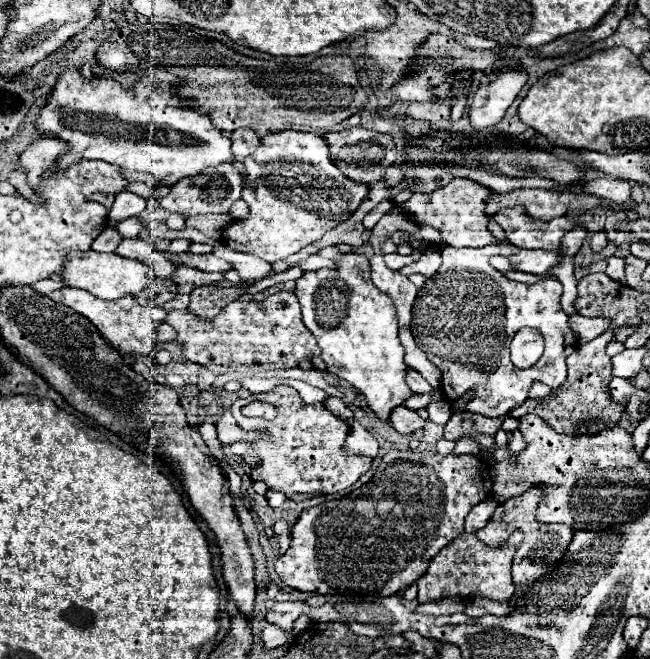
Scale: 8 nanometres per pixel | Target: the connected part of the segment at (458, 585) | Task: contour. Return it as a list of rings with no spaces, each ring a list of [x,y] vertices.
[[[514,531],[512,539],[508,539],[508,545],[500,549],[492,549],[484,545],[474,533],[462,533],[456,537],[436,559],[432,559],[426,575],[418,579],[418,603],[430,603],[440,601],[446,597],[446,593],[460,595],[462,599],[470,597],[488,597],[496,601],[508,601],[512,597],[512,577],[510,577],[510,563],[512,563],[512,551],[522,541],[520,531]]]

